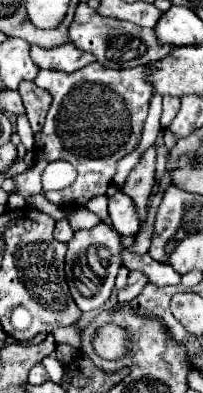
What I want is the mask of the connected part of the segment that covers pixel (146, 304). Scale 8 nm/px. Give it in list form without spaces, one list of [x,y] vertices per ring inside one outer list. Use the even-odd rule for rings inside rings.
[[[147,284],[143,288],[143,292],[131,302],[131,306],[135,306],[143,316],[157,316],[161,322],[167,324],[167,328],[171,330],[173,338],[181,340],[183,338],[183,328],[179,326],[179,322],[175,320],[175,316],[169,314],[169,300],[179,290],[183,290],[183,288],[181,286],[157,288],[153,284]]]

